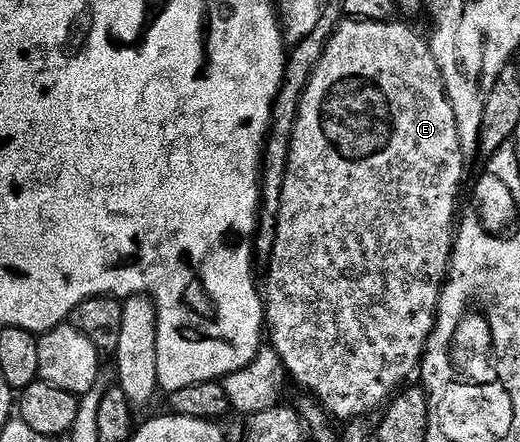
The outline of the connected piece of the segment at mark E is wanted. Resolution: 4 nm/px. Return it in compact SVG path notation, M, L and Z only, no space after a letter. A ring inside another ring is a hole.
M353 19L343 20L338 30L332 35L312 79L302 96L300 103L300 115L296 119L296 131L292 135L292 155L288 155L288 175L284 179L284 200L280 202L280 215L278 216L278 230L276 231L276 247L270 256L270 263L265 270L266 285L264 281L264 325L268 330L269 344L278 353L282 361L282 368L302 389L311 393L313 400L321 405L327 414L334 417L346 417L345 419L362 419L373 409L381 410L407 384L410 376L415 376L416 370L421 366L422 357L426 353L426 345L434 333L434 326L438 319L438 301L442 297L442 286L445 285L450 271L450 257L454 254L454 239L456 236L456 217L454 212L458 209L458 188L462 185L462 172L466 169L466 161L462 158L464 146L460 139L460 131L456 127L456 111L452 111L452 103L446 94L444 79L440 67L430 50L429 40L423 38L414 29L401 25L398 19L389 21L355 21Z

